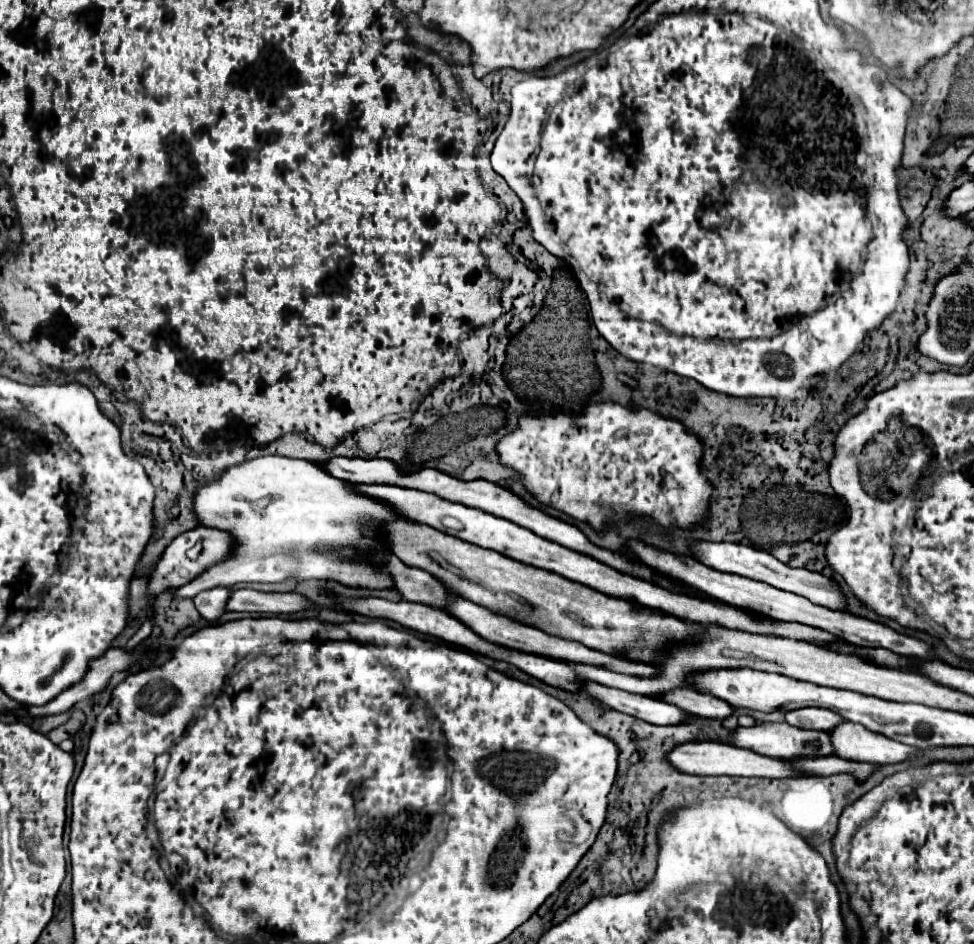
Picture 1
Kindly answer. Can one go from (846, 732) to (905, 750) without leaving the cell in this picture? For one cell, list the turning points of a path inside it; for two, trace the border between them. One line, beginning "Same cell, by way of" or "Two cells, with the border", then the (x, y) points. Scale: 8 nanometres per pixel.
Same cell, by way of (875, 743)

